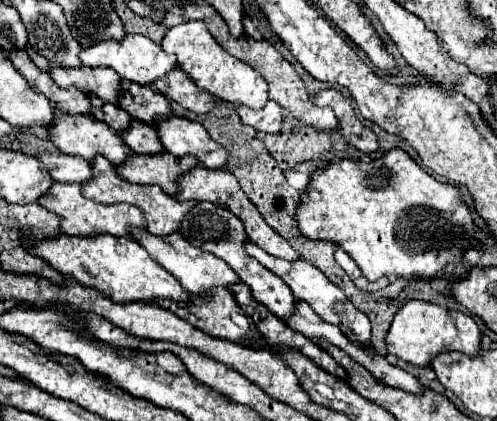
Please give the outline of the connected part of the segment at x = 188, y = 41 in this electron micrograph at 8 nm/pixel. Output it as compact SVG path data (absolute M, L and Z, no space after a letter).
M187 22L187 24L179 24L179 26L169 28L163 42L161 42L161 48L165 52L177 54L179 68L193 78L197 88L201 88L221 100L245 104L253 110L259 110L267 104L267 100L269 100L267 98L267 82L249 64L227 54L217 44L217 40L209 34L209 30L205 28L203 22Z

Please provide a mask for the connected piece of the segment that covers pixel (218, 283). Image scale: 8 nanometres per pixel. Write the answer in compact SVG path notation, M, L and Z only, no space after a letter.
M135 230L133 238L149 252L149 256L161 264L165 270L169 270L177 280L181 280L181 284L185 286L185 290L189 294L195 296L207 296L209 290L213 288L229 288L233 284L239 284L241 278L233 272L233 268L229 268L229 264L225 264L221 258L203 252L199 248L193 248L181 234L169 234L169 236L153 236L145 230Z

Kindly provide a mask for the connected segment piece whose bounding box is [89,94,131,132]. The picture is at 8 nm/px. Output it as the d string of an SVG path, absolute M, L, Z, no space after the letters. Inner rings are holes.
M91 96L91 104L93 104L93 116L105 124L109 124L113 130L123 132L125 128L129 128L131 124L131 116L121 110L117 104L105 104L103 100L97 100L97 96Z

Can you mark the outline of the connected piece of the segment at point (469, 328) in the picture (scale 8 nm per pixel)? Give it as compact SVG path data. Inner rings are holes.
M409 300L405 302L387 332L387 350L397 358L415 364L415 366L429 366L431 360L441 352L465 352L467 356L477 356L481 346L481 330L477 322L459 310L447 310L437 304Z

